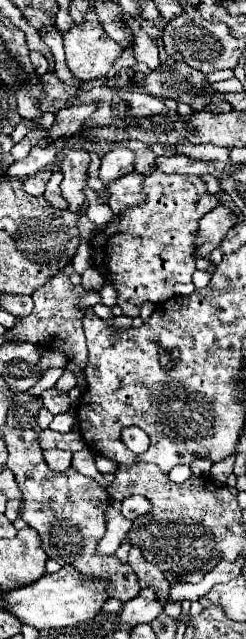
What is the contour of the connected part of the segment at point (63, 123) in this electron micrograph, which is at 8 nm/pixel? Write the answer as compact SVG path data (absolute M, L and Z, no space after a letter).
M91 102L87 106L69 106L69 108L59 110L55 114L53 126L49 128L49 138L57 140L57 138L63 138L63 136L77 134L85 126L85 120L95 112L97 104L99 102Z

